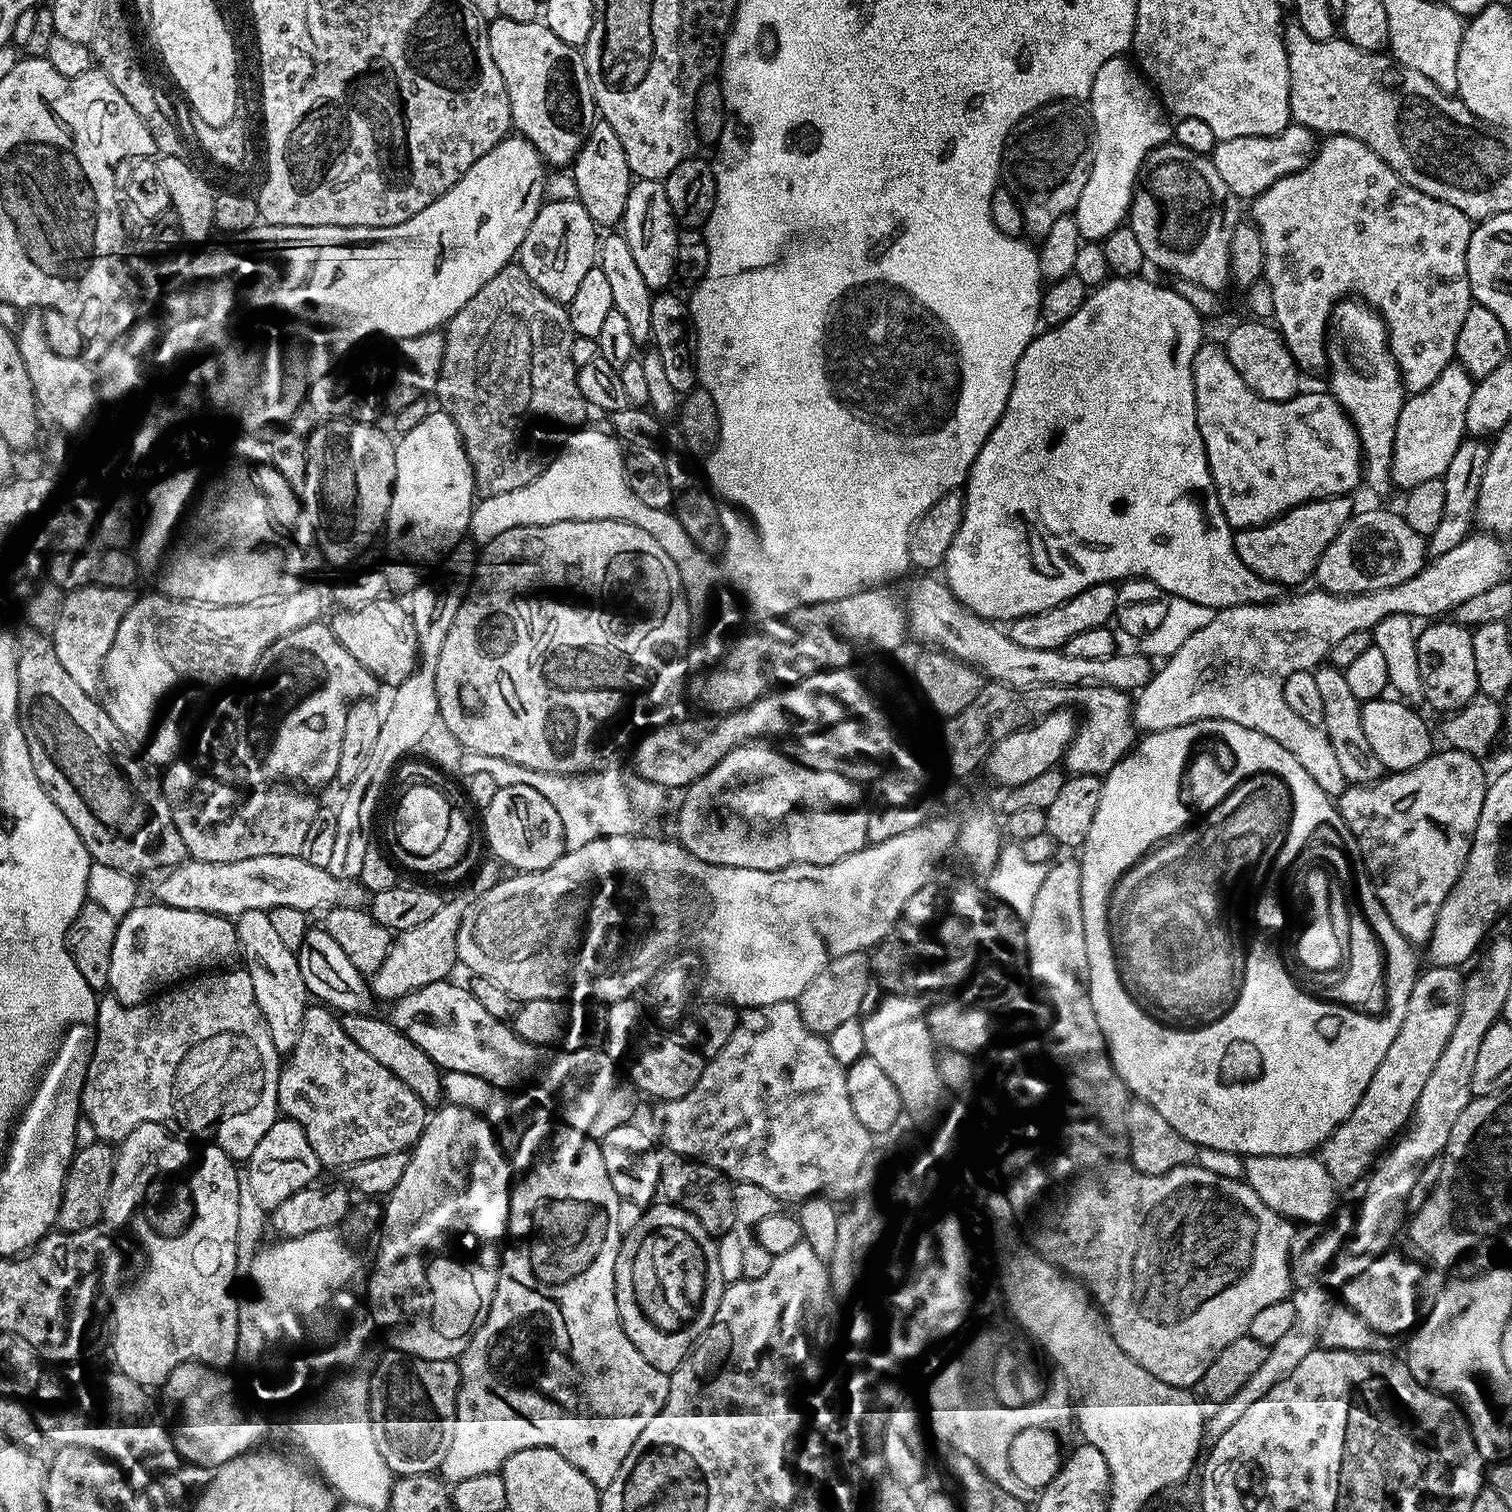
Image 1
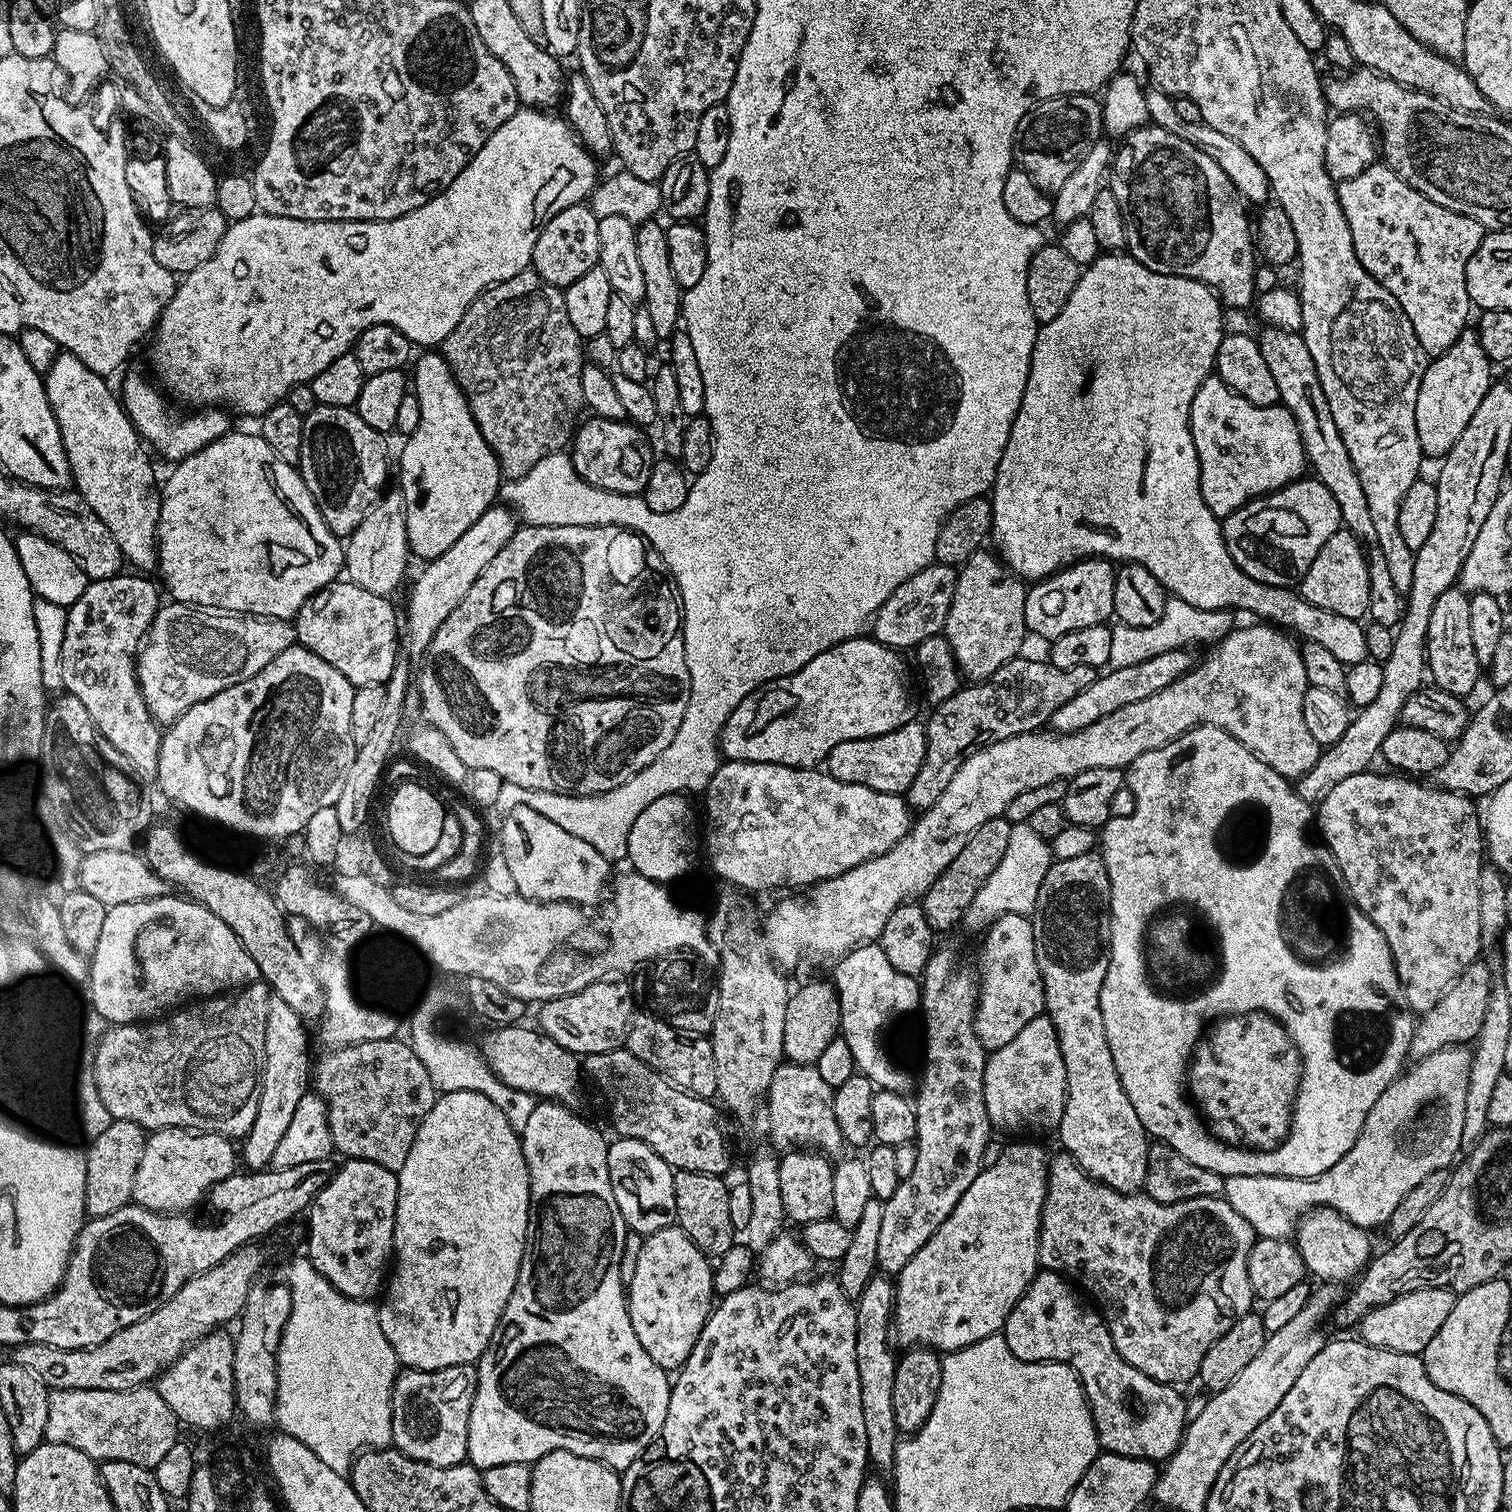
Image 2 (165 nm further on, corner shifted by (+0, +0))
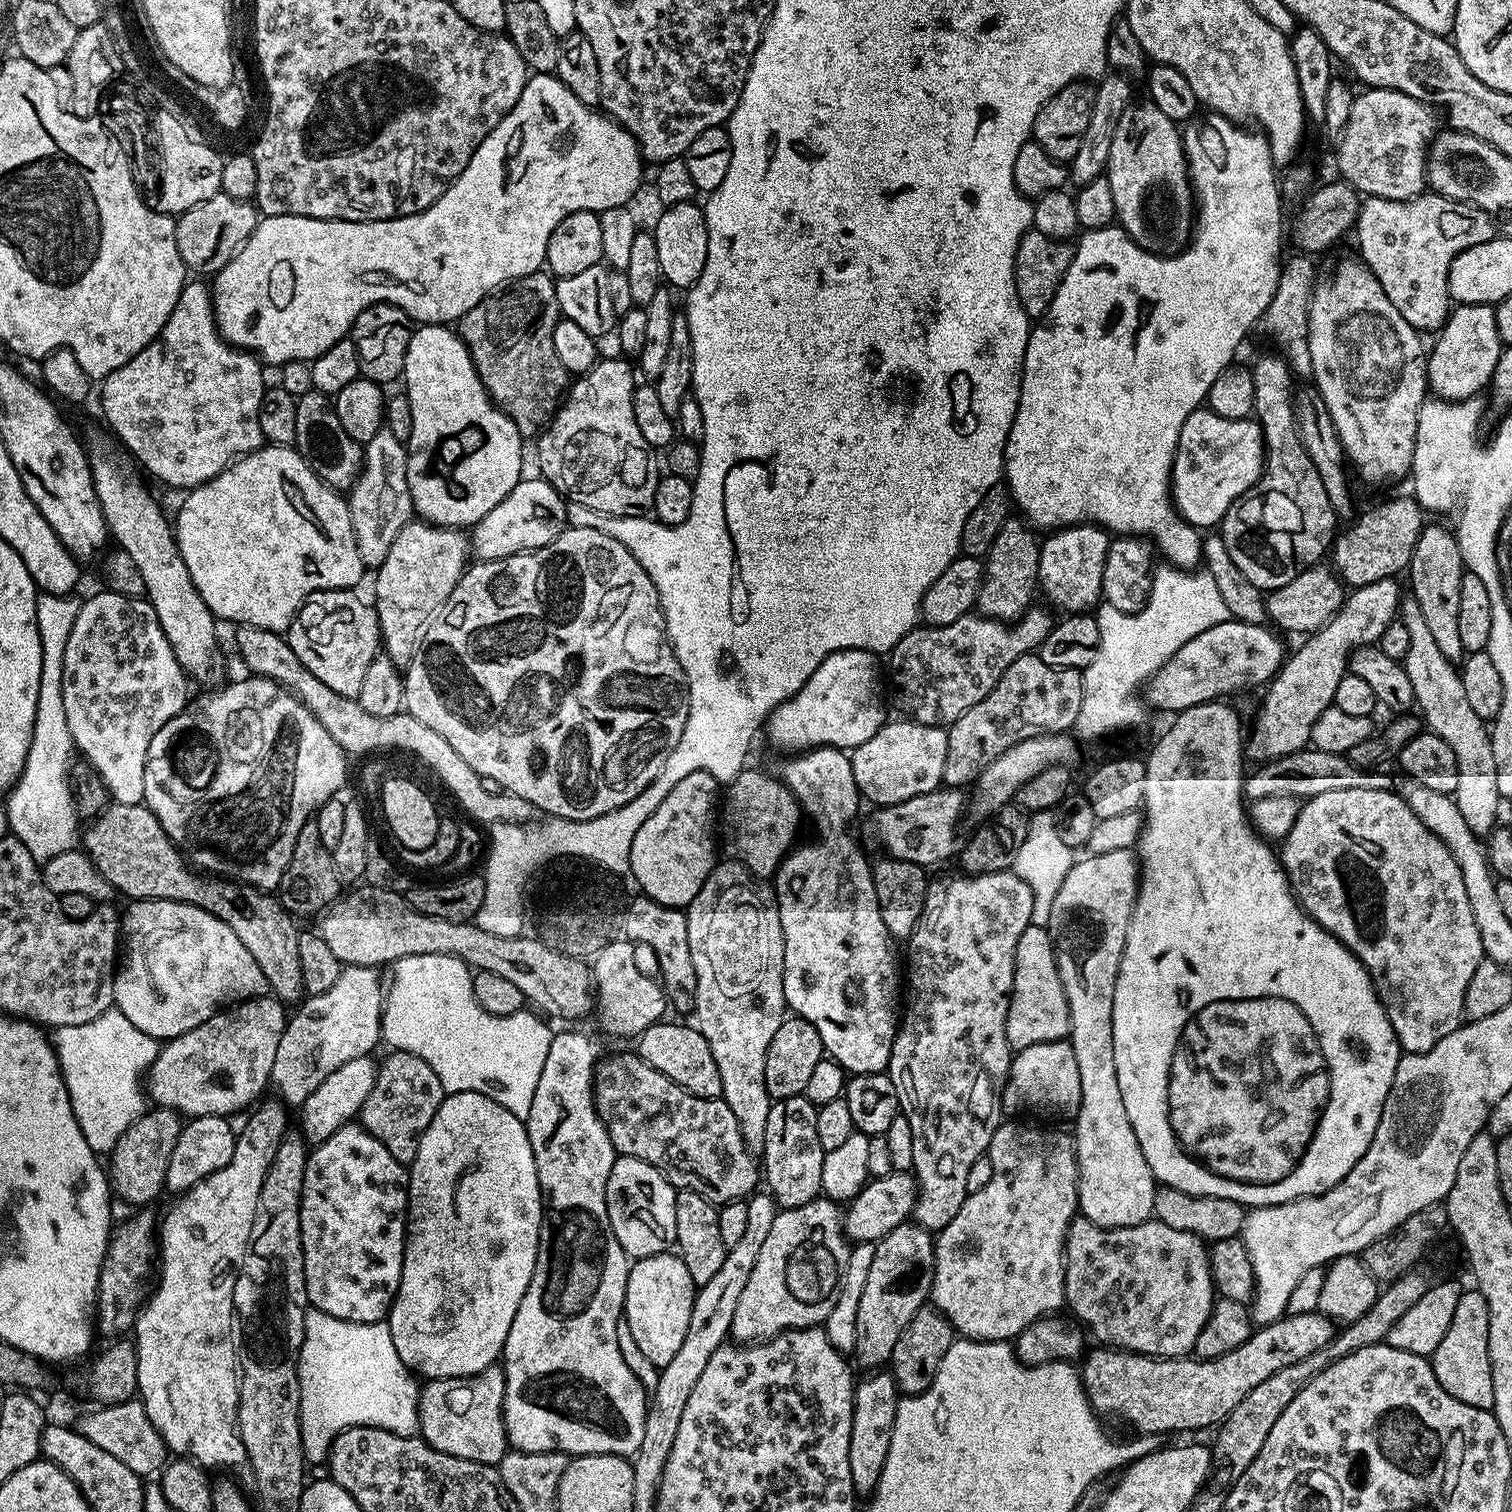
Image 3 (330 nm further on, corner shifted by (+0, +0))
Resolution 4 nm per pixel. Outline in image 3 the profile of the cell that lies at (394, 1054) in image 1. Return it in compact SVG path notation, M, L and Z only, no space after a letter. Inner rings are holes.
M143 802L109 803L89 824L92 825L82 832L83 851L87 852L96 869L112 883L119 895L121 892L128 896L129 901L173 900L197 904L202 910L226 922L226 926L238 934L242 946L246 946L254 962L258 962L258 970L266 974L271 995L281 1002L299 1001L305 995L302 966L298 959L297 921L275 895L252 888L249 884L237 884L193 870L180 849L168 839L158 818L154 818Z

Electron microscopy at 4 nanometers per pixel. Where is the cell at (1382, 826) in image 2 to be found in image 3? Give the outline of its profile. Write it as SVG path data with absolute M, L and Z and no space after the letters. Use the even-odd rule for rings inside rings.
M1330 790L1330 794L1318 794L1303 801L1298 818L1294 826L1290 826L1290 834L1284 837L1278 855L1284 866L1284 873L1300 907L1308 913L1310 918L1318 922L1318 926L1325 928L1334 938L1338 938L1362 962L1362 966L1372 975L1372 984L1380 995L1382 1006L1390 1018L1390 1026L1394 1026L1394 1034L1398 1038L1401 1049L1405 1053L1425 1052L1446 1034L1454 1034L1465 1019L1464 1003L1466 1002L1466 986L1470 986L1470 978L1474 970L1478 970L1478 962L1485 960L1482 950L1482 937L1478 934L1478 926L1474 926L1474 913L1470 910L1470 898L1466 895L1466 885L1462 882L1462 870L1458 870L1458 862L1454 862L1454 854L1429 828L1422 824L1422 818L1410 810L1403 796L1395 791L1386 790Z

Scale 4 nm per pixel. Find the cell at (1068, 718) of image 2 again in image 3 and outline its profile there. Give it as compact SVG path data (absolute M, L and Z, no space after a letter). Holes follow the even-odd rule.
M1234 619L1203 630L1149 677L1142 688L1144 704L1149 709L1175 714L1190 710L1190 706L1228 698L1231 692L1240 692L1243 688L1267 685L1286 659L1284 644L1275 634L1264 624L1247 624Z

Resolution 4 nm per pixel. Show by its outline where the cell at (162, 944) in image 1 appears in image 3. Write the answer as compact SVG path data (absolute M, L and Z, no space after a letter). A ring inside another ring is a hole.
M134 900L127 906L129 908L125 907L122 912L122 963L116 970L114 1007L122 1014L126 1014L126 1018L130 1018L130 1023L138 1026L142 1034L150 1034L150 1038L158 1042L167 1042L194 1030L194 1026L202 1026L202 1022L206 1022L214 1013L238 1004L241 1000L254 1000L257 996L269 995L266 974L258 970L258 962L254 962L250 950L246 950L238 934L234 934L234 930L230 930L230 926L226 926L226 922L222 922L214 914L202 910L197 904L183 904L173 900Z

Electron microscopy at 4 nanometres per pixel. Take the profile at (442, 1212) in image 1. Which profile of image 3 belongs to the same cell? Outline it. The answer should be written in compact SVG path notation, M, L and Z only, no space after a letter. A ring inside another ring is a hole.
M477 1092L445 1095L438 1106L438 1114L434 1114L434 1122L430 1122L426 1134L422 1134L418 1154L408 1168L408 1226L404 1234L402 1278L386 1317L390 1338L394 1338L394 1350L398 1350L398 1358L402 1358L409 1372L428 1380L445 1380L455 1376L473 1376L493 1367L501 1359L506 1334L510 1334L510 1322L514 1322L514 1314L518 1314L518 1306L522 1306L522 1294L526 1294L526 1286L530 1286L530 1278L534 1274L534 1262L538 1262L538 1242L543 1221L544 1197L540 1194L534 1150L530 1146L525 1121L510 1114L506 1106L498 1106L498 1102Z

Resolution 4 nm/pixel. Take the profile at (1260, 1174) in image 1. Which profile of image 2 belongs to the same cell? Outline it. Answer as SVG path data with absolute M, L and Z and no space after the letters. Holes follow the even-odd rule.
M1312 1208L1301 1216L1294 1233L1296 1249L1302 1254L1307 1275L1317 1276L1320 1282L1351 1281L1359 1277L1360 1273L1368 1267L1369 1260L1374 1255L1369 1229L1354 1226L1342 1214L1333 1208Z

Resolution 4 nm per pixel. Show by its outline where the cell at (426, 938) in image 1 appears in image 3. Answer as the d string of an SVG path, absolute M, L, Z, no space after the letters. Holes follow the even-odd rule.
M366 966L341 967L338 980L330 990L308 996L299 1005L301 1008L287 1017L270 1079L271 1087L276 1087L275 1095L285 1105L304 1104L338 1066L375 1053L376 1043L379 1045L382 1040L380 1019L386 995L386 984L380 981L380 974L377 969Z

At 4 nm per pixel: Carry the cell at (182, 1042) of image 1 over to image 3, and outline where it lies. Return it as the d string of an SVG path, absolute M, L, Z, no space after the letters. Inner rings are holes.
M257 996L254 1000L241 1000L214 1013L202 1026L194 1026L186 1034L167 1041L146 1073L146 1092L161 1108L172 1108L181 1117L227 1116L240 1112L247 1104L255 1105L261 1099L260 1091L269 1087L274 1066L274 1054L278 1054L278 1042L286 1023L285 1005L275 996Z

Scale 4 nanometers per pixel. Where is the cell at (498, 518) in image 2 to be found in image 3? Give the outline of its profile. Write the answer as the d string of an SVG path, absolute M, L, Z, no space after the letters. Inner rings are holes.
M522 478L519 480L514 486L514 490L510 490L508 497L502 502L498 502L498 506L494 506L494 510L490 510L490 514L486 514L471 529L470 552L477 561L501 560L519 552L532 552L536 548L554 542L554 538L558 538L558 534L564 531L566 521L570 516L569 509L564 509L564 504L566 505L565 497L561 496L554 485L548 483L547 480L543 478L535 479Z

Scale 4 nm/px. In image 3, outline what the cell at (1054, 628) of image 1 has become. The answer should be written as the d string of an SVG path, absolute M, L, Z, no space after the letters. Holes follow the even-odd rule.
M1091 522L1069 524L1045 535L1038 558L1039 591L1053 609L1064 614L1084 614L1101 603L1102 566L1106 566L1106 554L1110 536L1101 525Z

